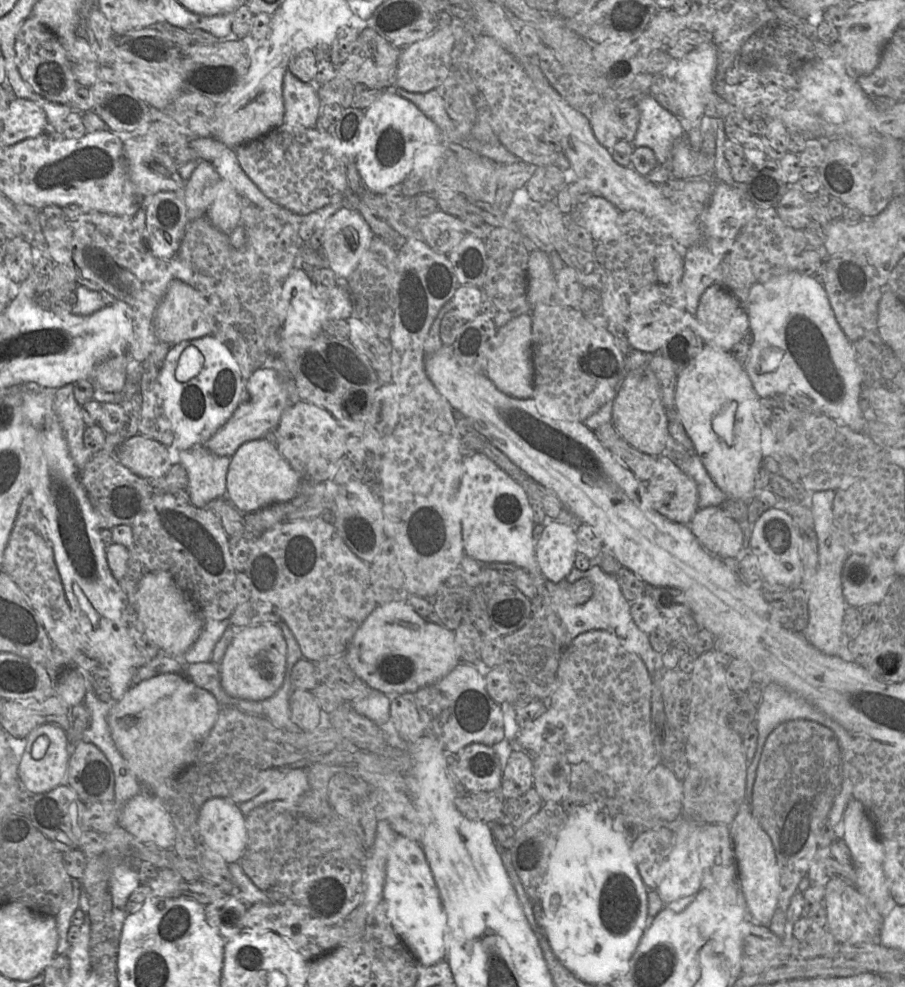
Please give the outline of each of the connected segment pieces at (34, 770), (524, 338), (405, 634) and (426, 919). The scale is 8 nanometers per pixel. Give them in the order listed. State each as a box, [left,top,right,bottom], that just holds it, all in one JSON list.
[[18,724,69,794],[485,313,533,399],[345,601,462,696],[383,835,447,966]]

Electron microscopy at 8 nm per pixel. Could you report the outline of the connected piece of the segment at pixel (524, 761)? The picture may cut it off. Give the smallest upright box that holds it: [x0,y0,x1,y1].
[501,749,534,799]

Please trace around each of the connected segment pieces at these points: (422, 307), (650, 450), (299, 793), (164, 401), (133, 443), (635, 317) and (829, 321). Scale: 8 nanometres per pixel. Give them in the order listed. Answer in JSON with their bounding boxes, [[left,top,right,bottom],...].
[[360,228,549,617],[611,367,668,455],[238,769,311,817],[158,335,246,451],[114,435,173,479],[625,283,705,374],[743,270,866,432]]

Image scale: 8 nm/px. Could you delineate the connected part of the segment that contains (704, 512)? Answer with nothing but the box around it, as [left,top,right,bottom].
[689,507,745,558]

